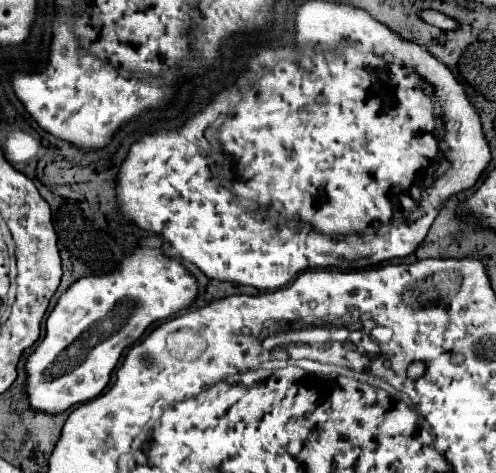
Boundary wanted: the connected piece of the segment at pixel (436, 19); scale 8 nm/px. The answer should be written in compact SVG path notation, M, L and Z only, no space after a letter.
M420 10L420 18L422 18L424 22L428 22L428 24L432 24L432 26L442 28L442 30L454 30L454 28L458 26L456 20L448 18L448 16L442 14L442 12L436 12L436 10Z

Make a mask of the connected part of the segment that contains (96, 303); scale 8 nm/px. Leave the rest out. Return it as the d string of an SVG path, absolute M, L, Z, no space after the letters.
M148 236L138 242L136 250L124 254L116 268L100 276L84 276L70 284L70 288L58 298L54 310L46 320L46 334L38 348L26 360L26 394L30 408L44 414L60 414L76 404L84 404L88 398L102 394L110 382L110 374L118 364L122 352L142 338L148 326L164 321L168 316L186 310L198 296L196 278L176 260L162 252L162 240L158 236Z

